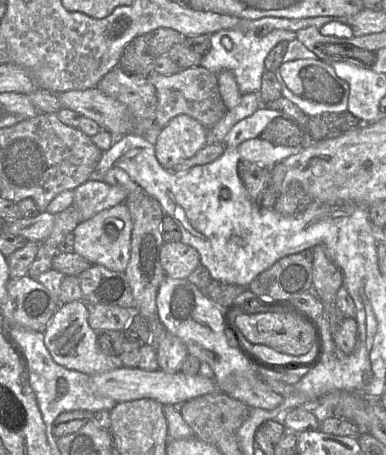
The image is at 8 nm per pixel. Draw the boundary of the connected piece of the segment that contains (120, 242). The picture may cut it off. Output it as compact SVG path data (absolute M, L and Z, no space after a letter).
M124 203L103 210L75 227L72 232L73 252L84 257L92 265L102 265L112 271L125 272L130 259L132 228L131 215Z

